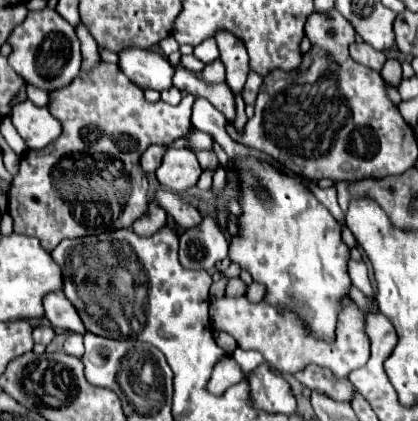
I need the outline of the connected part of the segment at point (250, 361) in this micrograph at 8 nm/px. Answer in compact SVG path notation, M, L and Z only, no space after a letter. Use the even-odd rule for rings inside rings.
M240 348L234 350L232 358L238 362L238 366L242 368L242 372L244 372L246 376L248 376L260 362L264 362L264 358L262 358L258 352L244 352L244 350L240 350Z

